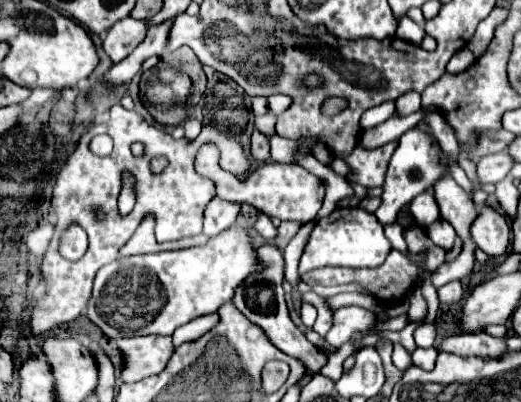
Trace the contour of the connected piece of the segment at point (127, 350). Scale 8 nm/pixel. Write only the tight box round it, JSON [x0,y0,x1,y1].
[117,338,173,382]

